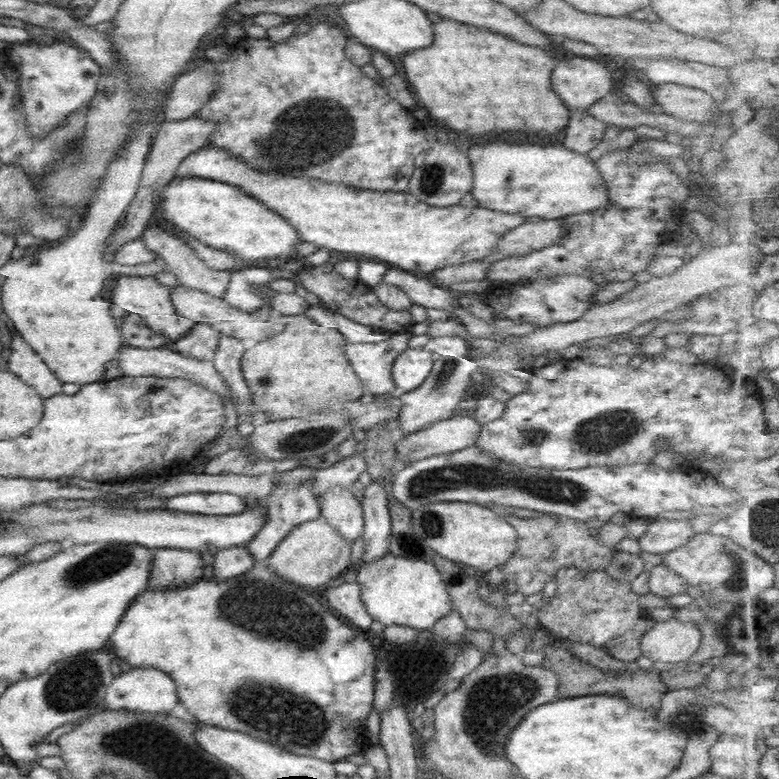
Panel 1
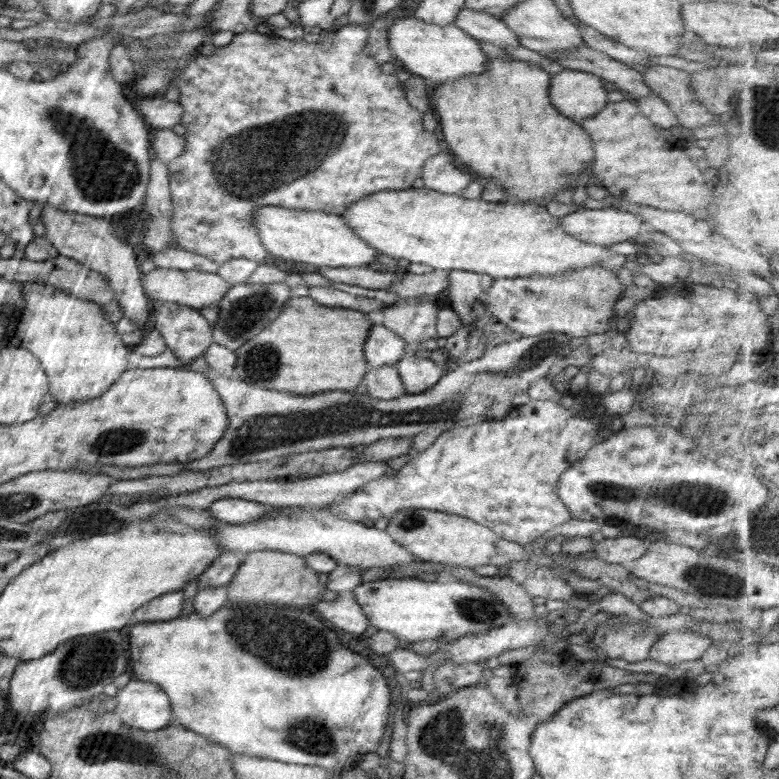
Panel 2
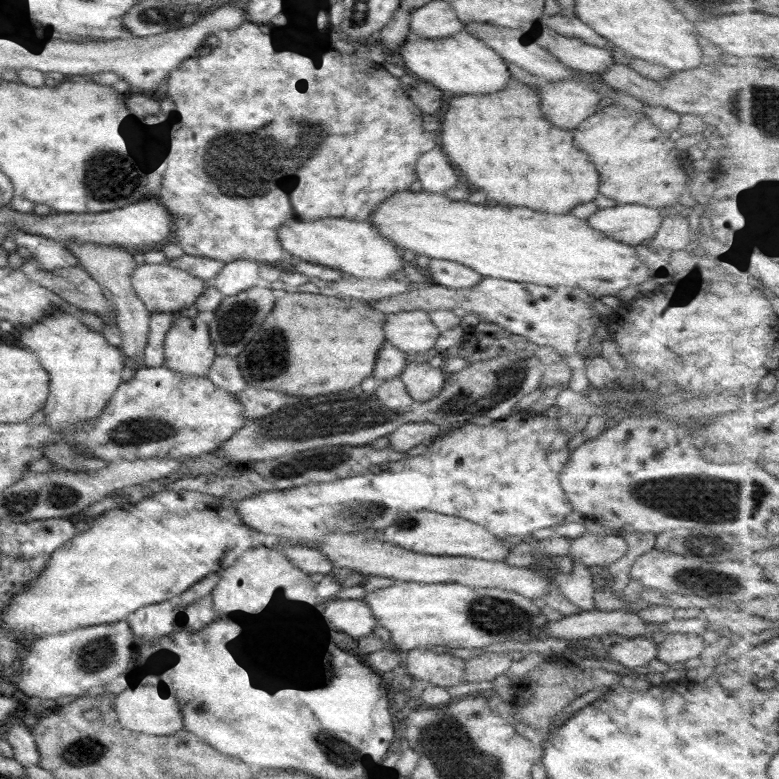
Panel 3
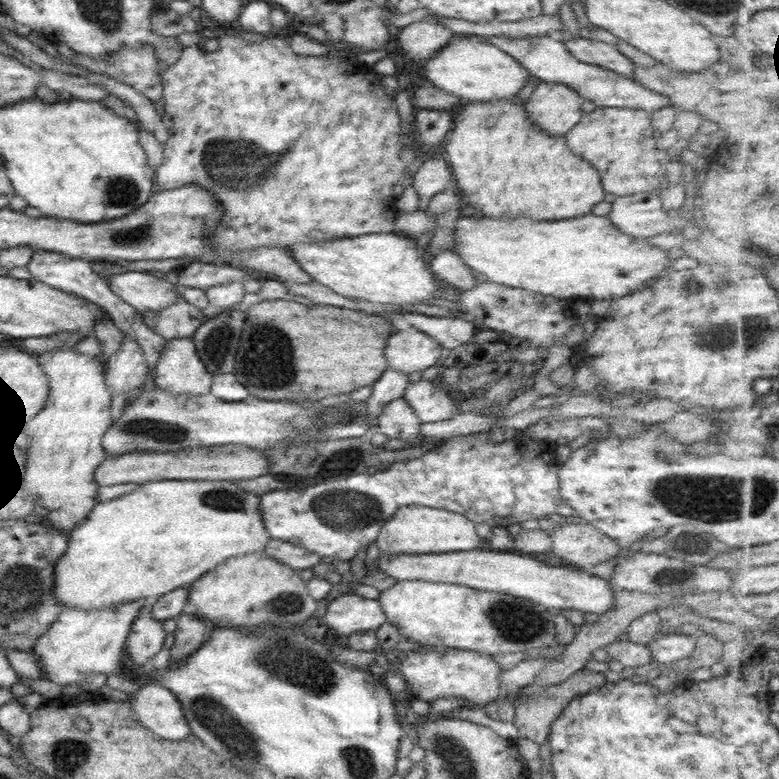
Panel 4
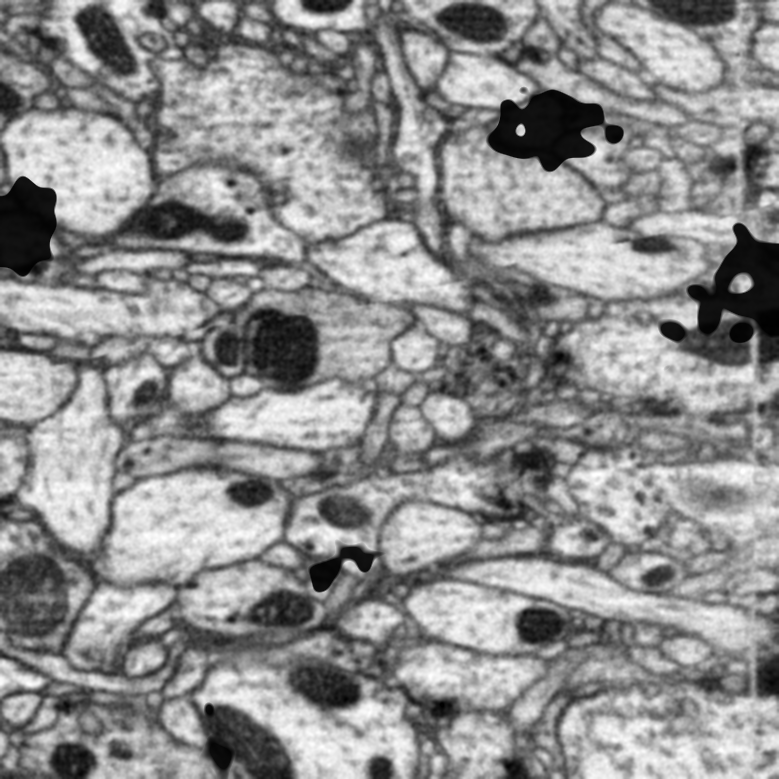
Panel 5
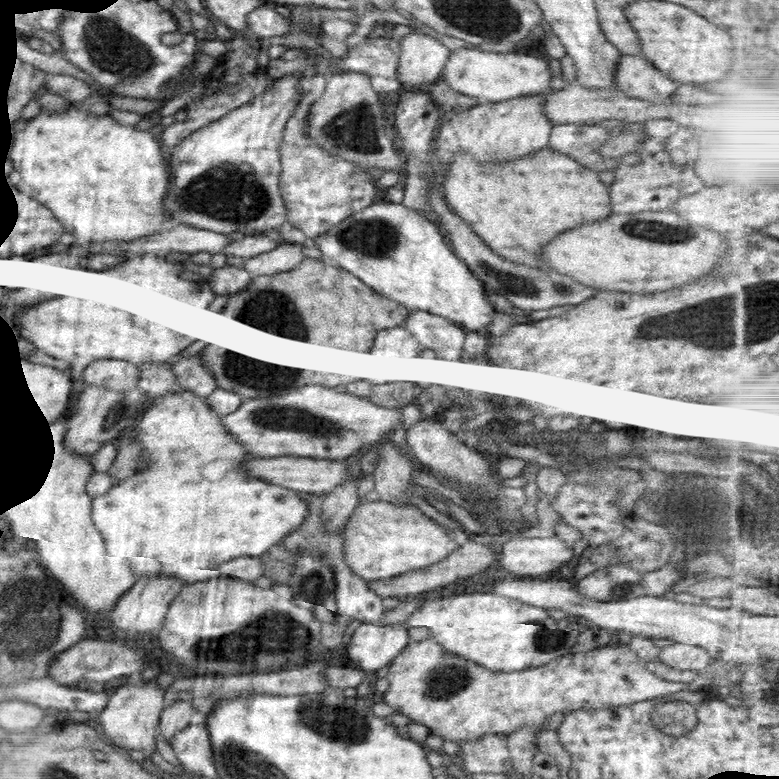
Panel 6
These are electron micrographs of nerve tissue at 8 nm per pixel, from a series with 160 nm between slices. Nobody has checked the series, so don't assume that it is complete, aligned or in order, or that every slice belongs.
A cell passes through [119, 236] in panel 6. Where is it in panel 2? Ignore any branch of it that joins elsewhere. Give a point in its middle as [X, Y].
[75, 143]

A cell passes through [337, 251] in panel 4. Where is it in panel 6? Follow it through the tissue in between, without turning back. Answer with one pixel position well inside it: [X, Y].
[392, 249]

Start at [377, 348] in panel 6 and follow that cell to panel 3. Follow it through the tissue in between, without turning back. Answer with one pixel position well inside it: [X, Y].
[410, 332]

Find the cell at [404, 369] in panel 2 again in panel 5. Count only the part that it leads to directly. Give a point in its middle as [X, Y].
[449, 416]

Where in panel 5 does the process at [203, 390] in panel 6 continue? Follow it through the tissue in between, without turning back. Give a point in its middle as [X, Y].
[224, 346]

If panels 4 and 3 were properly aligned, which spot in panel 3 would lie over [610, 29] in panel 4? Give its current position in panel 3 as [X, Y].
[610, 36]

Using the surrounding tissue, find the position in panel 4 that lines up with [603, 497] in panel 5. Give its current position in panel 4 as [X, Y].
[595, 497]

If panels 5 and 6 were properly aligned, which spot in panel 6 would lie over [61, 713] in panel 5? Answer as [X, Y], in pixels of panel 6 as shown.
[61, 731]

